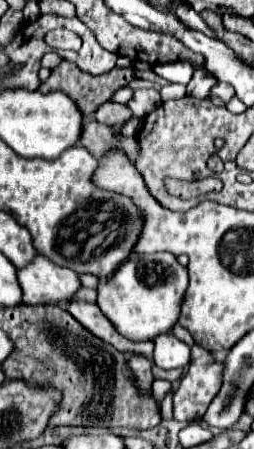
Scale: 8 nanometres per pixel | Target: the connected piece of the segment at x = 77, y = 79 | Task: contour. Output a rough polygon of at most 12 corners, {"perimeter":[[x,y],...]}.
{"perimeter":[[62,61],[40,93],[62,91],[84,117],[94,117],[134,77],[114,67],[92,77]]}

